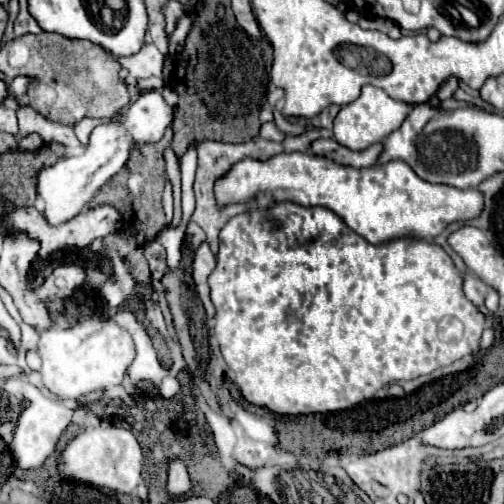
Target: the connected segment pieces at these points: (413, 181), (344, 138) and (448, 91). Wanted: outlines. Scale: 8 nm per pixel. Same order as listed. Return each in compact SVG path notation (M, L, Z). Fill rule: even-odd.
M282 153L272 157L270 161L254 161L254 159L242 159L232 167L232 171L216 183L216 199L218 205L228 203L240 203L250 201L252 197L264 195L270 191L274 195L274 201L294 201L308 207L326 207L332 209L336 215L344 219L344 223L358 235L362 235L366 241L378 245L382 241L390 241L396 237L420 237L420 239L434 239L442 233L450 223L456 221L472 221L482 215L484 209L484 193L478 189L456 189L452 185L436 185L420 179L414 169L406 161L388 161L380 163L368 169L354 169L334 163L328 157L312 155L312 153Z
M364 85L360 97L356 101L344 105L338 111L338 115L334 119L334 139L340 141L340 145L344 145L348 149L366 149L368 145L380 143L392 131L396 131L402 125L404 117L410 113L410 109L412 107L408 103L394 101L382 89L378 89L374 85Z
M455 77L448 78L437 92L437 97L440 100L446 100L453 96L458 88L458 80Z

